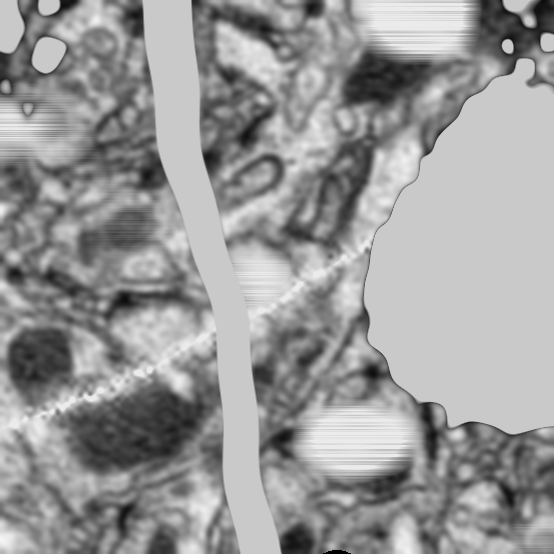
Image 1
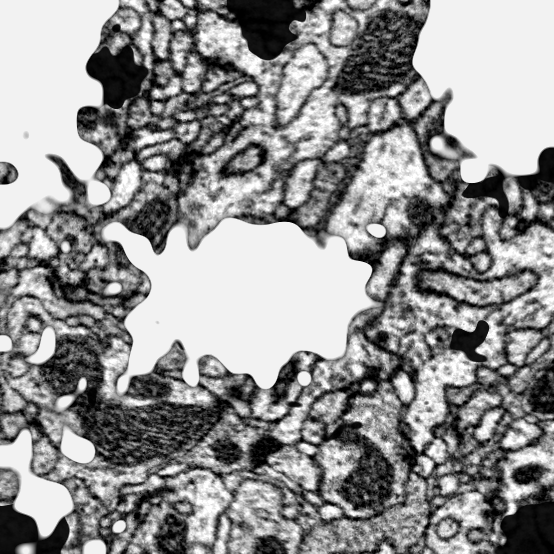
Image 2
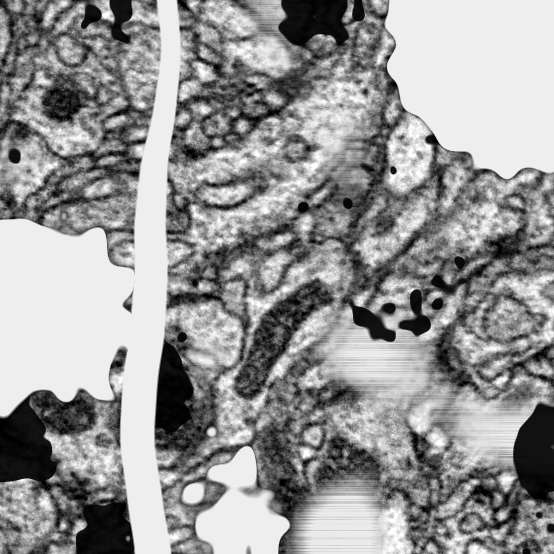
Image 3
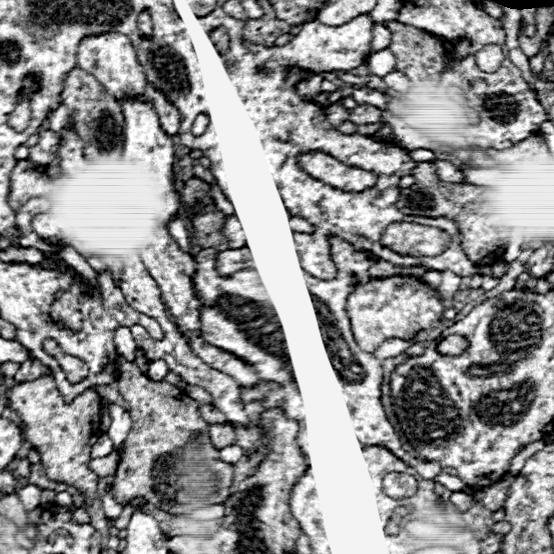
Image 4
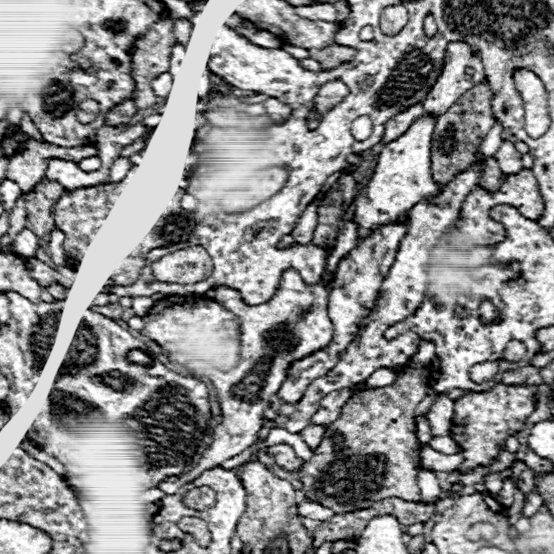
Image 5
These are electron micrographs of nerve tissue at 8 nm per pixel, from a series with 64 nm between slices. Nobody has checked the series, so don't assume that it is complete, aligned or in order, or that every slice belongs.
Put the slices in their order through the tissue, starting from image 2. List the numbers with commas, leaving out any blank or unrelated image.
2, 1, 5, 4, 3

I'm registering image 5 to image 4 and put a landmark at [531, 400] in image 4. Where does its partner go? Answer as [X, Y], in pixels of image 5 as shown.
[51, 410]

